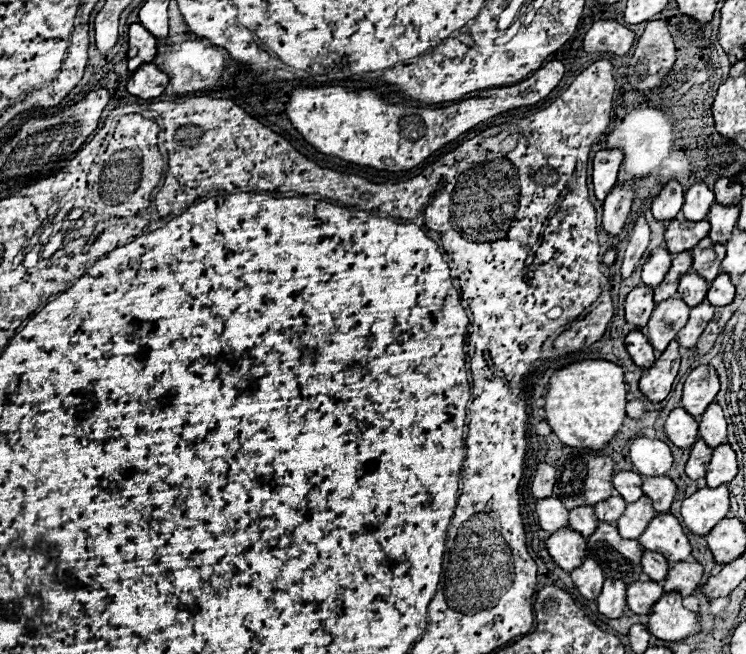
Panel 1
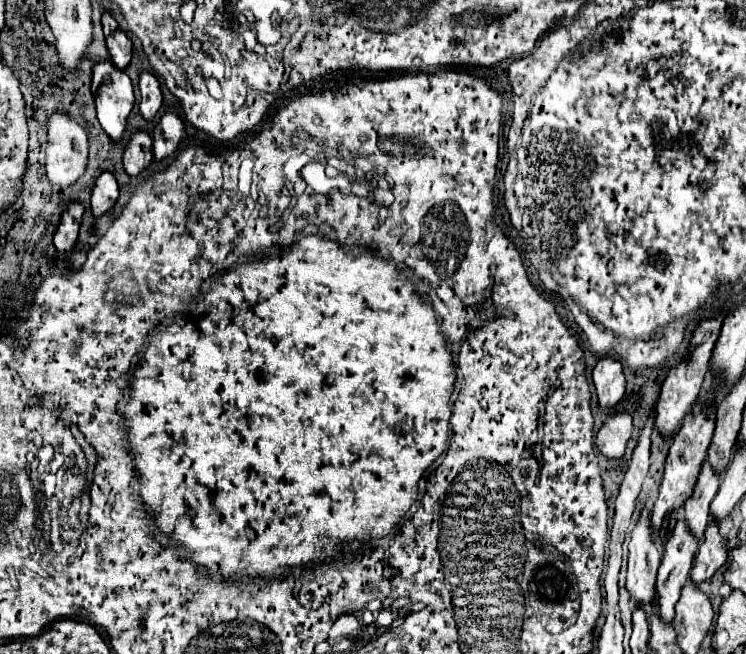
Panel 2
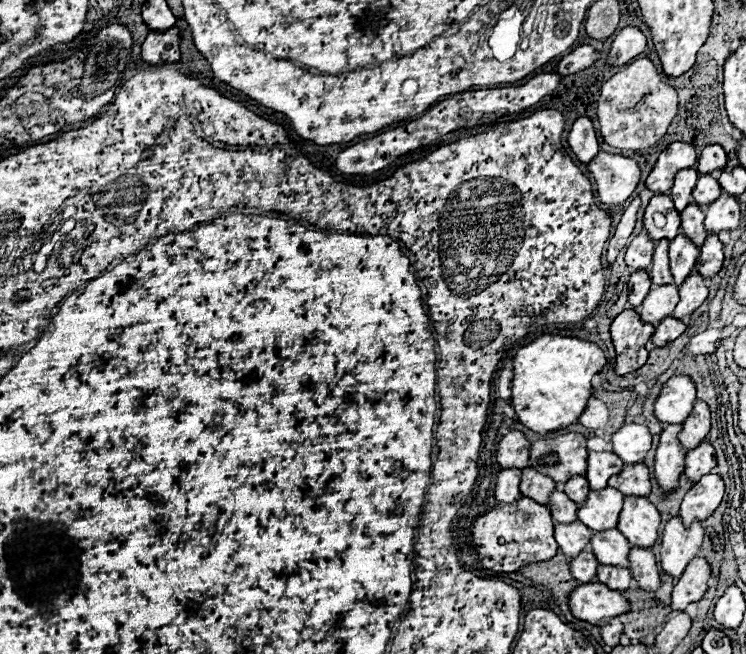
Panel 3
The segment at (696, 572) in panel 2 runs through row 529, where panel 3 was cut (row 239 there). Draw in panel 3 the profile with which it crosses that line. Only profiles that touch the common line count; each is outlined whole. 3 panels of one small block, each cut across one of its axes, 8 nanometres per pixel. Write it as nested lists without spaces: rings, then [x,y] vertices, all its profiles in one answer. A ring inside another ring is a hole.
[[[708,236],[700,250],[702,250],[702,254],[700,254],[698,262],[696,262],[696,272],[702,274],[704,278],[714,278],[722,268],[724,246],[718,240],[718,236]]]

